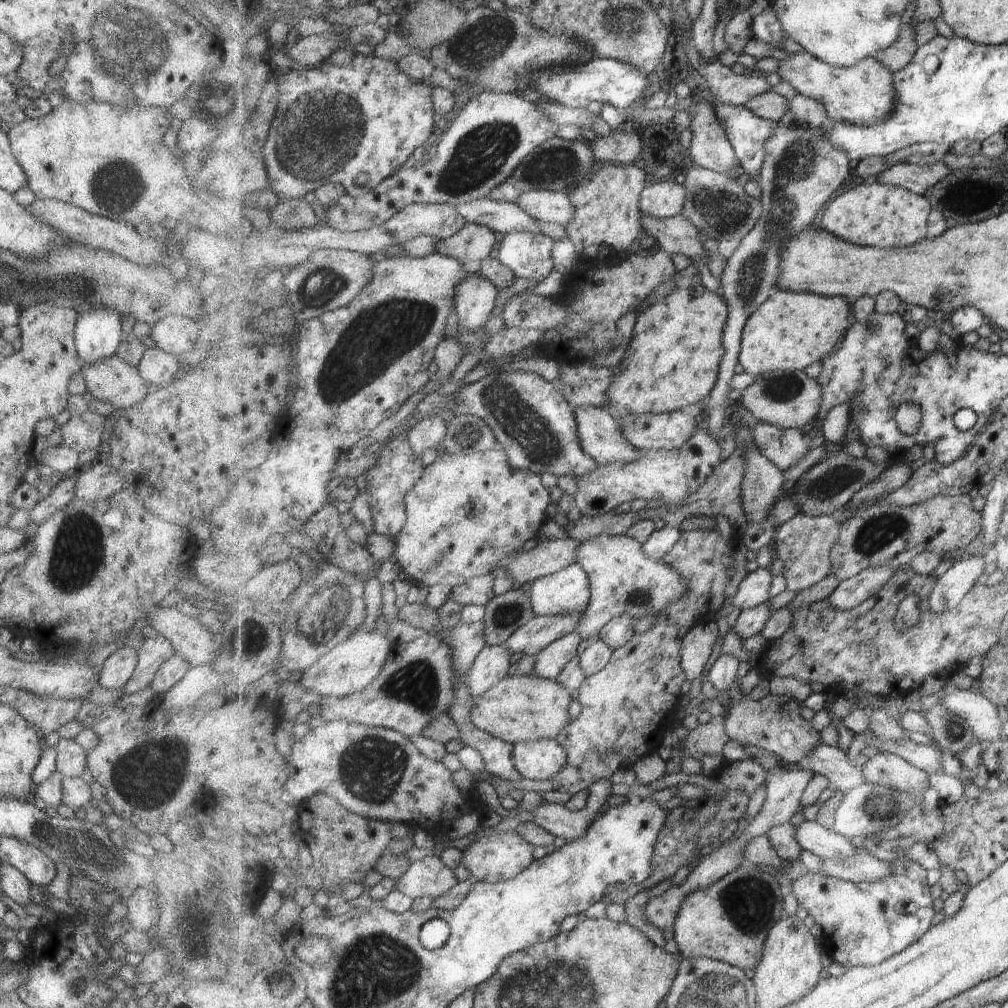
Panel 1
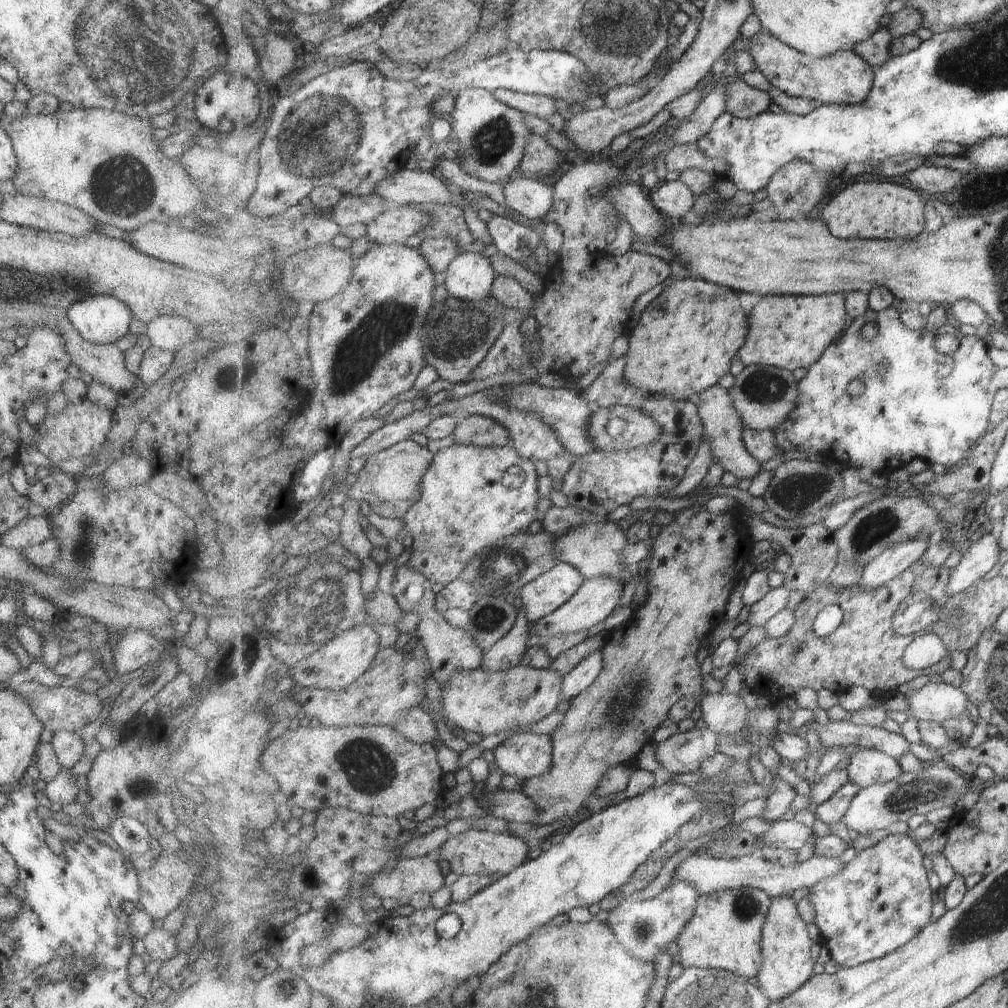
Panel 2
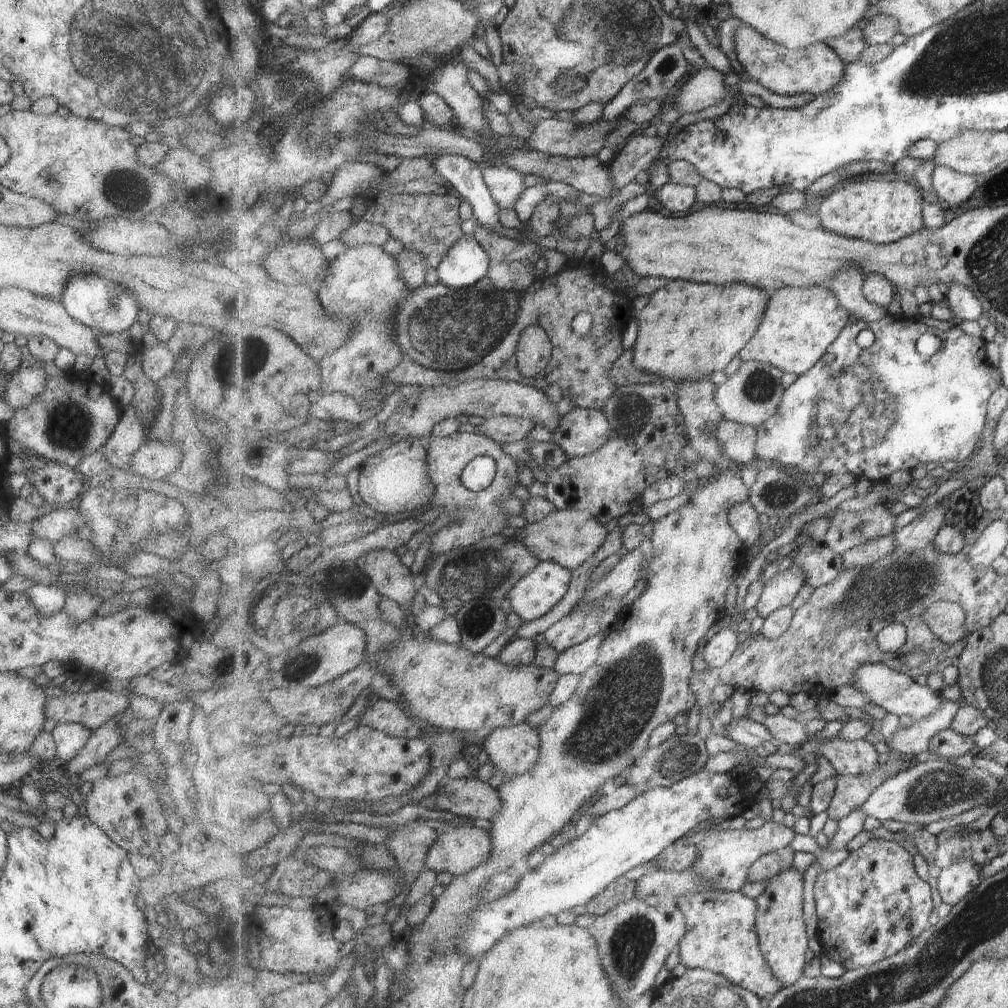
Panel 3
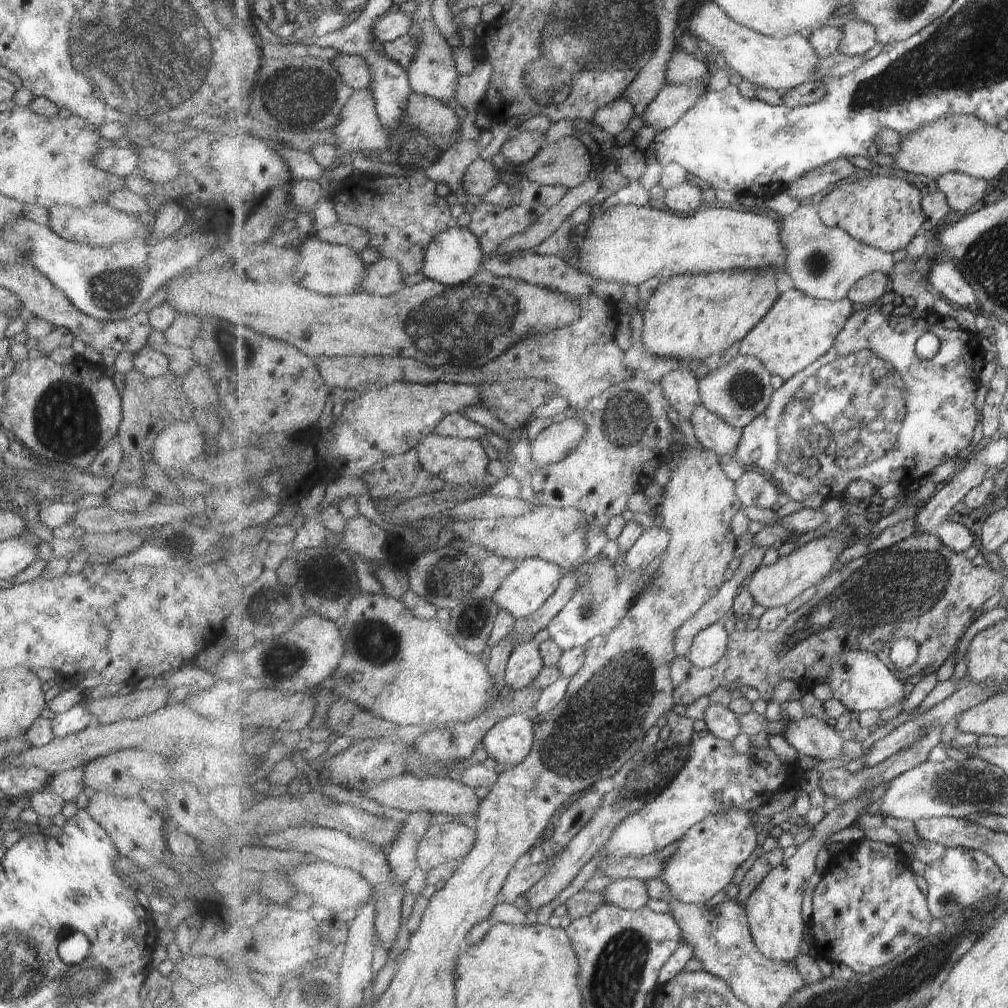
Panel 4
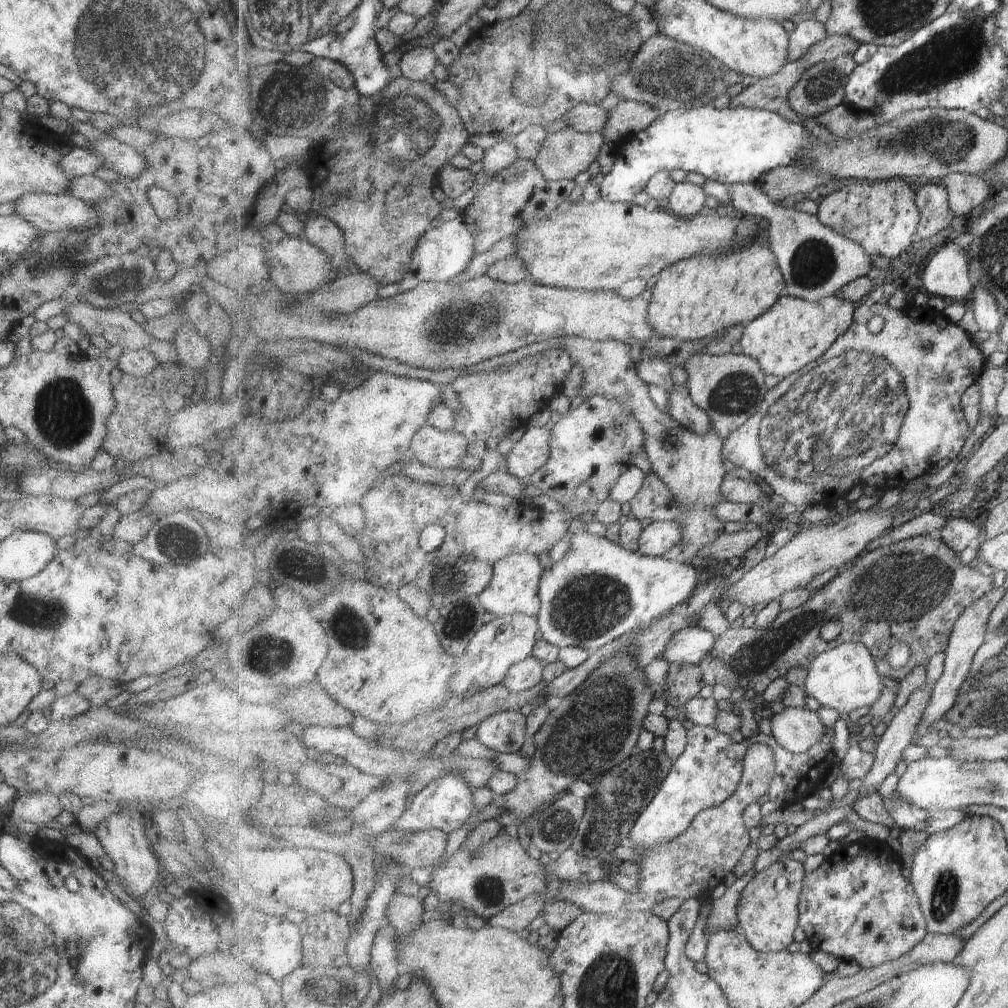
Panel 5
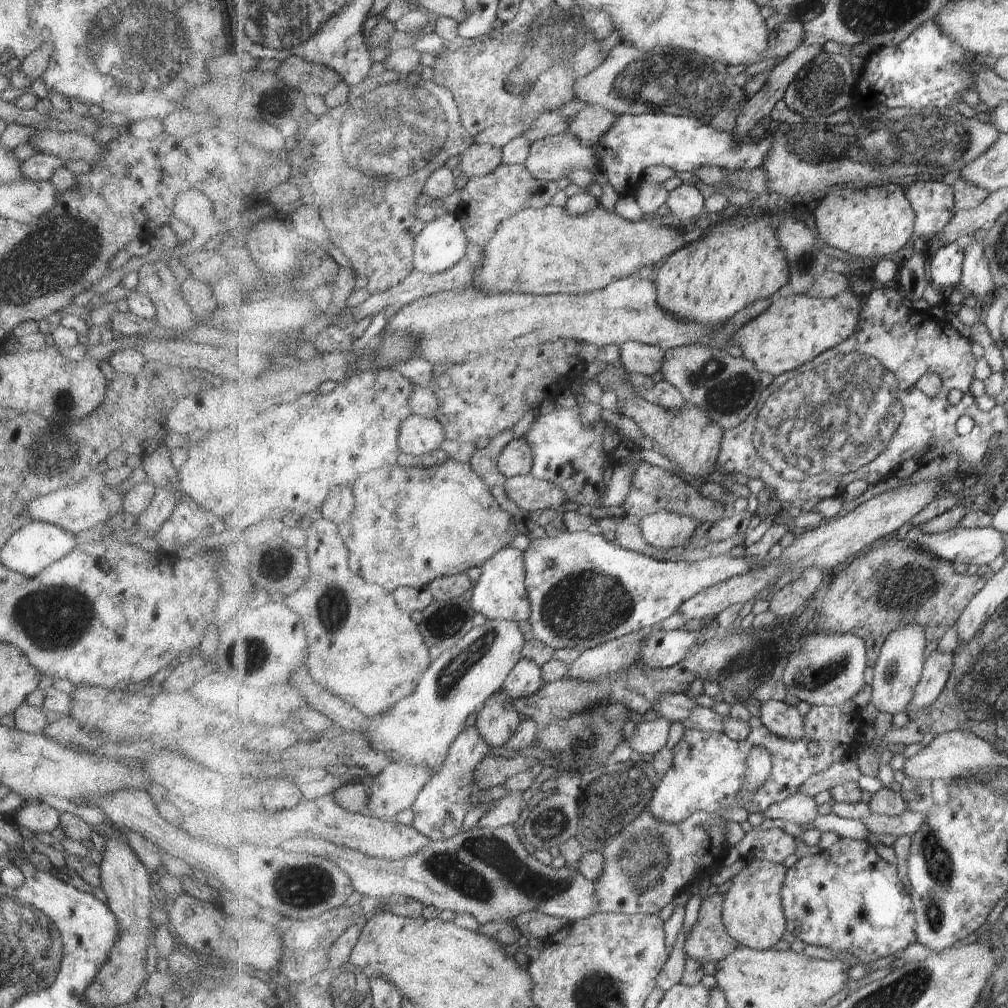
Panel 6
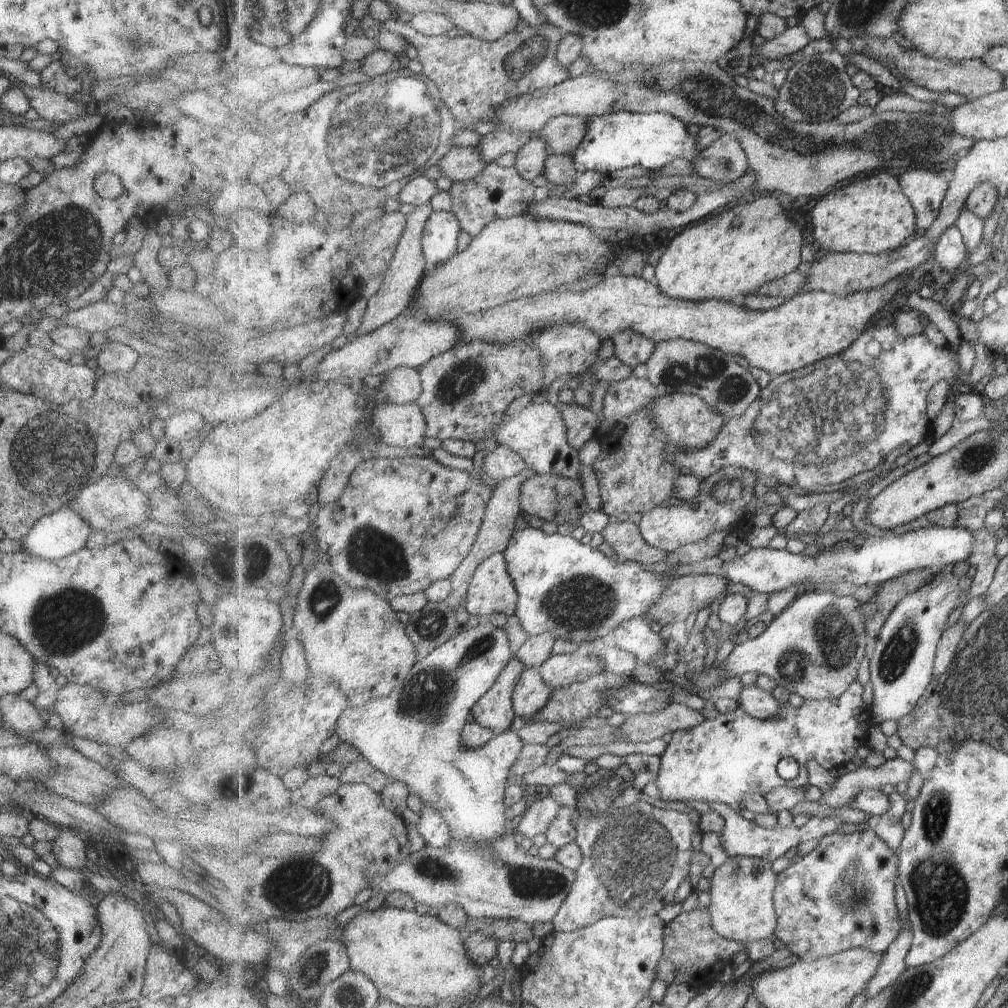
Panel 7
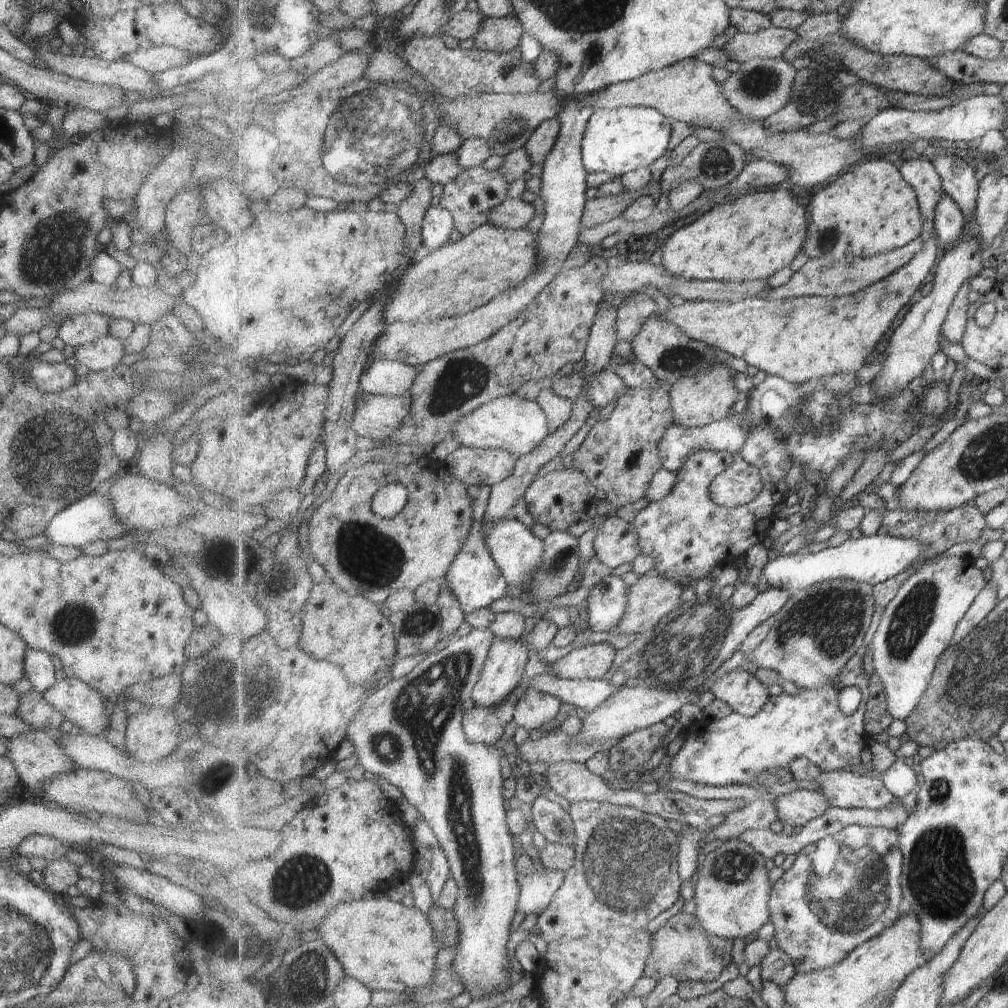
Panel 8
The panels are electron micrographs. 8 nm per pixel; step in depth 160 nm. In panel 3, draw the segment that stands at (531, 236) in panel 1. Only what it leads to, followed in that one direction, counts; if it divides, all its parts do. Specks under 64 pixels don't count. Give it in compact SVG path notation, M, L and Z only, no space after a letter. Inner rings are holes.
M461 155L427 156L438 174L449 182L473 210L473 217L492 233L501 227L500 206L493 198L475 161Z

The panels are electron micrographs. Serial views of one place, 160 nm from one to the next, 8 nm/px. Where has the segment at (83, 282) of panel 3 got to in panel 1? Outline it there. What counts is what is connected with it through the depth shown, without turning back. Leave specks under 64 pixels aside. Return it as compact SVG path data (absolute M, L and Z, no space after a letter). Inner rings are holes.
M97 307L78 313L73 338L82 366L103 360L116 352L124 338L121 317L111 307Z

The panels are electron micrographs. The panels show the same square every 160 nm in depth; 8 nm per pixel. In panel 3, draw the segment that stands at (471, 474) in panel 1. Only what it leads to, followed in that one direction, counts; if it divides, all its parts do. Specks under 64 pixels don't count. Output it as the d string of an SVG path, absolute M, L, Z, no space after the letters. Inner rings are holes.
M459 431L448 437L436 437L432 435L426 441L428 449L428 467L430 468L431 482L436 486L436 495L432 502L433 506L441 506L442 508L457 508L464 510L463 513L454 515L449 511L446 515L454 517L458 520L458 524L451 524L441 528L435 537L432 538L429 548L429 557L447 553L453 549L467 548L468 546L477 544L480 540L492 537L493 535L506 534L505 524L510 516L505 513L497 504L499 500L511 497L511 488L520 485L519 482L519 462L515 458L505 454L503 448L498 442L477 432ZM488 456L495 459L497 465L497 474L493 484L489 488L482 491L472 491L465 488L462 483L462 474L465 467L477 457Z

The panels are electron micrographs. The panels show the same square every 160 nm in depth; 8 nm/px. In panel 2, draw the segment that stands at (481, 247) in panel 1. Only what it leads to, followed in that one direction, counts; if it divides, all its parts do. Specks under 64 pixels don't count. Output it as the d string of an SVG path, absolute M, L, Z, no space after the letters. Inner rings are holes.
M445 237L425 239L417 250L431 263L438 275L444 275L451 261L464 252L455 239Z

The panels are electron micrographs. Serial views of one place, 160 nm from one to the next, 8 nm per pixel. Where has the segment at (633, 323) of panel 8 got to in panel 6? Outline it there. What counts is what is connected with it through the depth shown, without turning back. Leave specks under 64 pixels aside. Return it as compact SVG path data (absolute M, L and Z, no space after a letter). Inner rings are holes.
M630 341L620 346L621 361L629 373L651 377L664 365L666 352L660 347Z

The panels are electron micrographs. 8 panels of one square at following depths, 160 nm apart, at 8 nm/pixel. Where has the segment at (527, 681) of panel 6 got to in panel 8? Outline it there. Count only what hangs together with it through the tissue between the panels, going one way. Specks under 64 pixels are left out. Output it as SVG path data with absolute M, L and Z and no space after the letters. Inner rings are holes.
M526 691L517 703L514 720L528 731L549 725L561 712L563 702L552 694Z

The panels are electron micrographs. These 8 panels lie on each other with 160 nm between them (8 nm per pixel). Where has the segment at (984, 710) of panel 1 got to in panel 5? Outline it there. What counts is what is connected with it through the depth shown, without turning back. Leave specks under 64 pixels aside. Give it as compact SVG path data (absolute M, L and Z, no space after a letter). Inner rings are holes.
M847 641L812 660L802 689L806 696L817 700L821 706L834 708L838 713L848 713L863 706L871 708L887 687L887 683L871 651L863 643Z

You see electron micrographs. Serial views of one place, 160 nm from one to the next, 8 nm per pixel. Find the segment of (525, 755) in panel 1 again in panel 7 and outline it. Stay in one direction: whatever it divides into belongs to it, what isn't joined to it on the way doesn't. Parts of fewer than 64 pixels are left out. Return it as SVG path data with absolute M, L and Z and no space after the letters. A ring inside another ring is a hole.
M513 656L501 670L496 684L477 701L470 712L472 719L479 721L485 728L490 728L496 735L509 731L516 716L512 696L520 684L524 663Z

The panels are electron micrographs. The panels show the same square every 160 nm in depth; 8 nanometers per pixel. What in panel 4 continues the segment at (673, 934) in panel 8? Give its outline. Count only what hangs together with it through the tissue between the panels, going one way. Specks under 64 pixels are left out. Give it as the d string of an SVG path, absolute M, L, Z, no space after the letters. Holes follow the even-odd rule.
M774 848L768 853L762 853L744 874L742 881L737 885L738 892L734 900L742 906L748 901L748 897L754 888L770 873L771 869L777 868L784 860L783 849Z

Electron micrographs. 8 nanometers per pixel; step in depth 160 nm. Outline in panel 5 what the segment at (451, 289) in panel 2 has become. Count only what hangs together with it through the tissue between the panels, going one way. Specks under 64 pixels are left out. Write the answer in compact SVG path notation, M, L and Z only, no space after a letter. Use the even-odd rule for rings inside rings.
M462 216L450 221L442 221L440 225L431 228L417 241L410 269L404 274L404 279L397 283L398 292L406 293L418 288L424 282L455 280L455 276L460 276L476 253L476 238Z

